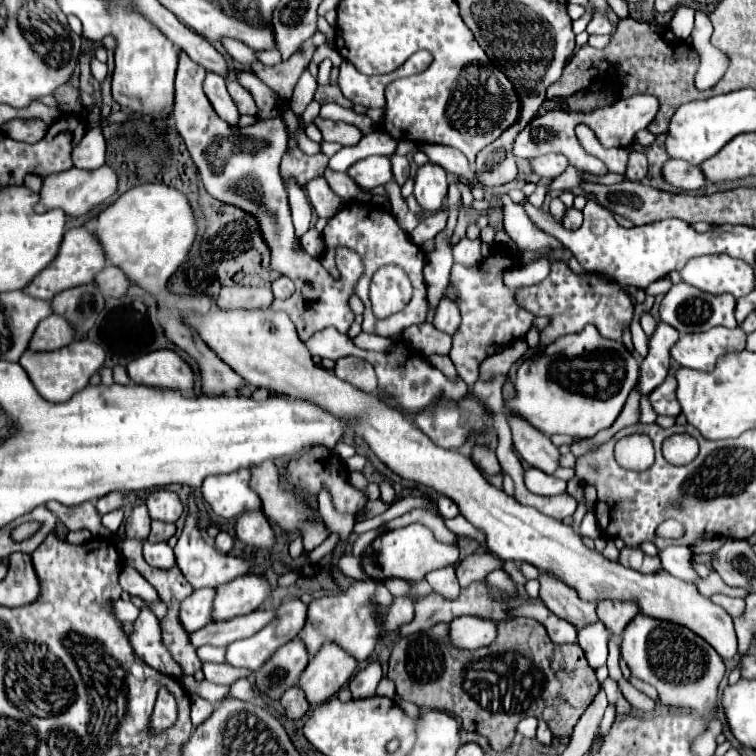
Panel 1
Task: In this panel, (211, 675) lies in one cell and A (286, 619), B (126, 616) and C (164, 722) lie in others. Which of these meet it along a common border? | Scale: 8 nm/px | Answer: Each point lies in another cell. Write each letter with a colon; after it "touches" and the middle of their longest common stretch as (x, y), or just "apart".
A: touches (238, 667)
B: apart
C: apart

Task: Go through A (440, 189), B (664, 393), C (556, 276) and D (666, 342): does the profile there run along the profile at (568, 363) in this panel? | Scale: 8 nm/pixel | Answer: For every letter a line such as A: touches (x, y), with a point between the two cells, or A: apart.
A: apart
B: apart
C: touches (580, 331)
D: touches (639, 372)

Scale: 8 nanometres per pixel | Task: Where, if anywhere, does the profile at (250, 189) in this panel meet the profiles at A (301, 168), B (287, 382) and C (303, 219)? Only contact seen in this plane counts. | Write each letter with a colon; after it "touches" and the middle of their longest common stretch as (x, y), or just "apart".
A: touches (279, 166)
B: touches (291, 321)
C: touches (290, 212)

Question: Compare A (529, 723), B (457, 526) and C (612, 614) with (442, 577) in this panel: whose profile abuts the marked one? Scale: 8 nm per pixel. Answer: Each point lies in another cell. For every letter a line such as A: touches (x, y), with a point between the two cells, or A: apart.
A: apart
B: apart
C: apart

